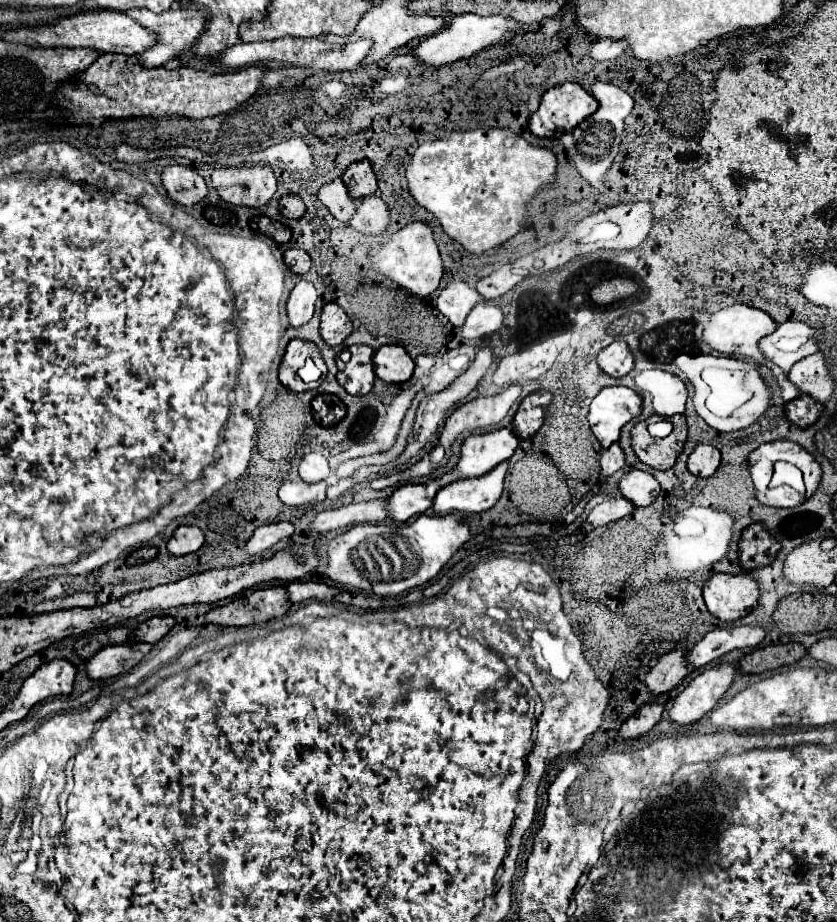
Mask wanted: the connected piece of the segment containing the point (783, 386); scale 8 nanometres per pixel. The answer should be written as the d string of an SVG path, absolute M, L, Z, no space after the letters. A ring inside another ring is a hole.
M772 366L774 368L774 378L778 380L778 384L780 384L780 390L782 390L782 400L784 402L790 402L790 400L794 400L796 396L798 396L798 390L788 382L788 378L786 378L786 374L784 372L780 372L780 368L776 368L776 366Z

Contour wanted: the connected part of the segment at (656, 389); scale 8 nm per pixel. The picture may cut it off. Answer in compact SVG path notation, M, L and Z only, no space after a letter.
M642 370L638 376L634 376L634 382L640 390L652 396L656 414L670 418L684 412L688 392L678 376L664 370Z

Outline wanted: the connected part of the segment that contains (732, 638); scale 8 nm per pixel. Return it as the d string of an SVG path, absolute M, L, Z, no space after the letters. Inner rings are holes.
M740 626L740 628L716 628L708 632L700 642L696 642L690 650L684 652L688 664L698 670L712 660L718 660L726 652L736 648L754 648L766 636L764 628L758 626Z

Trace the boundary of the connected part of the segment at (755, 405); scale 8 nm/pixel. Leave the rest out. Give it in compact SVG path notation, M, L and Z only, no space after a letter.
M680 354L676 366L686 374L690 384L694 386L694 408L696 414L714 430L718 432L734 432L754 424L770 406L770 390L762 382L758 370L742 360L726 358L726 356L712 356L712 354Z

